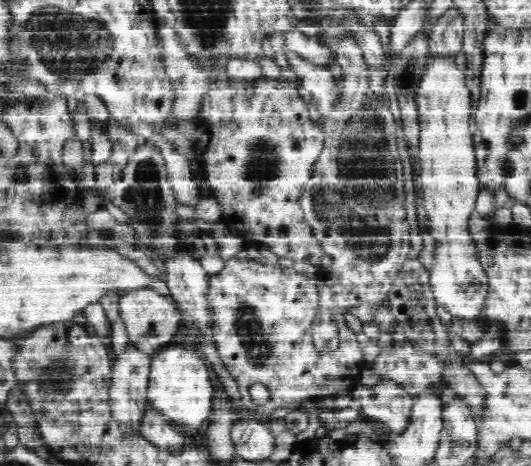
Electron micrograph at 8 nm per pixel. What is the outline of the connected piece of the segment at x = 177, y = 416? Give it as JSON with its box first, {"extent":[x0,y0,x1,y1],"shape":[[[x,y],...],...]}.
{"extent":[149,343,213,432],"shape":[[[169,343],[164,350],[153,354],[149,386],[151,407],[171,423],[192,432],[196,431],[212,410],[213,396],[210,365],[205,361],[202,352],[190,352],[184,346]]]}

